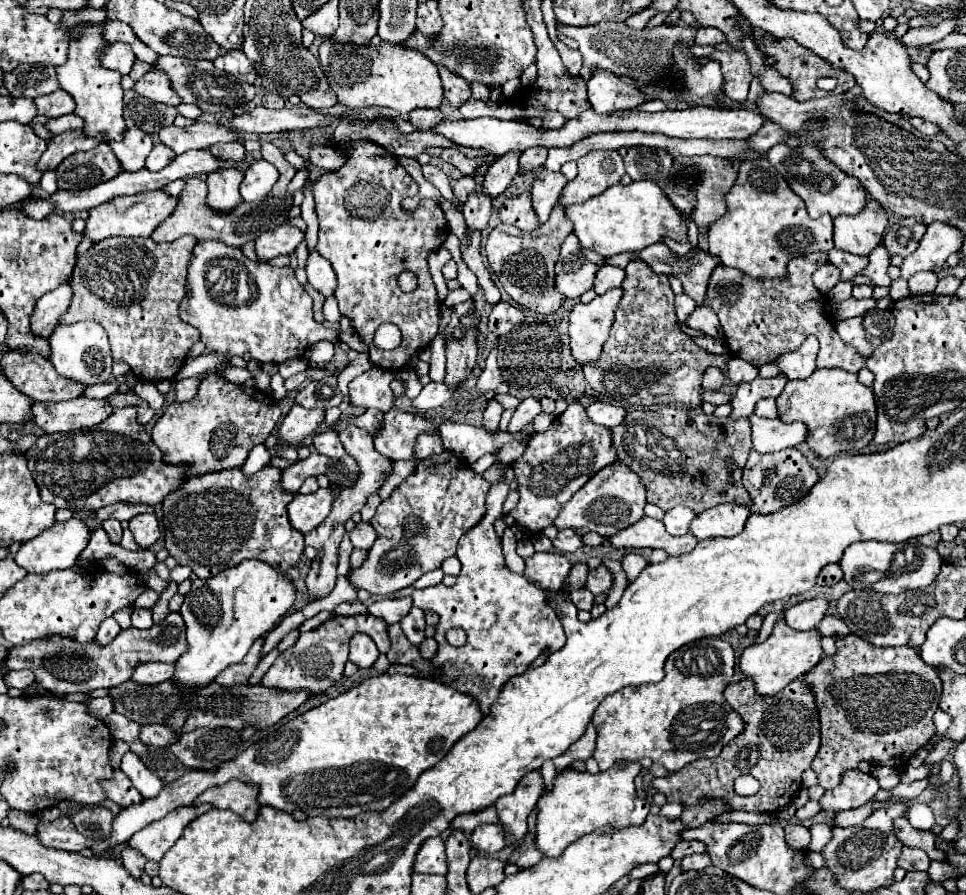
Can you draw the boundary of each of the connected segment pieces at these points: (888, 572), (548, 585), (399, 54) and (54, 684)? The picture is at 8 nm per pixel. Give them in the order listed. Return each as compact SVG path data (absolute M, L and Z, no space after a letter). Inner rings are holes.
M910 539L904 543L882 543L882 541L854 543L846 549L840 561L844 581L852 589L872 589L880 593L902 593L910 589L928 587L938 577L940 565L942 561L938 551L922 545L918 539Z
M502 479L494 483L486 497L486 515L458 541L456 557L462 563L458 583L454 587L435 585L412 593L416 607L428 607L440 615L434 635L440 647L430 659L432 667L440 671L438 679L456 691L472 695L480 703L484 717L488 717L492 703L500 697L502 685L506 685L510 677L526 671L546 647L556 651L566 641L558 615L546 603L546 593L561 590L572 563L562 553L546 551L526 559L524 575L516 575L504 565L494 521L502 515L502 503L508 491ZM532 581L536 581L536 585L532 585ZM452 625L466 631L466 645L454 647L446 641L446 631L452 629Z
M378 35L362 47L338 45L334 39L324 41L318 57L338 103L348 109L380 105L408 115L416 109L440 109L442 105L444 89L438 67L426 55L410 51L402 45L386 43Z
M170 613L164 621L154 623L150 629L128 627L120 631L112 643L98 645L96 639L88 643L72 641L72 637L50 635L30 645L14 647L8 651L4 665L8 669L30 669L36 675L36 683L56 695L66 693L90 693L102 687L116 687L130 679L134 667L138 663L148 661L166 661L174 663L186 651L186 627L180 613Z

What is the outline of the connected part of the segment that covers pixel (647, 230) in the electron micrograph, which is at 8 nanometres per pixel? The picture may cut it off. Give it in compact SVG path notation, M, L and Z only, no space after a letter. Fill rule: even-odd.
M634 181L630 185L618 183L580 205L568 205L566 217L572 221L574 235L580 239L582 247L596 251L602 257L642 251L644 247L658 243L664 235L680 243L686 241L686 225L682 223L680 213L652 181Z

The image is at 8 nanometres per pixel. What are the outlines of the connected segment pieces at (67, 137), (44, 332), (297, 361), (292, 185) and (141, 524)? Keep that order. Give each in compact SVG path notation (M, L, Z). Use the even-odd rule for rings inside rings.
M76 129L76 131L66 131L66 133L60 133L60 135L54 135L46 147L46 151L42 153L42 157L38 159L36 167L46 173L46 171L52 171L58 167L58 163L62 159L66 159L68 155L76 153L76 151L88 151L88 149L94 149L98 143L104 141L103 135L96 135L96 137L86 137L82 133L82 129Z
M62 283L58 289L46 293L46 297L42 297L38 301L38 305L34 309L34 317L30 319L34 333L38 333L42 337L50 337L58 325L58 319L68 311L70 301L72 301L70 283Z
M296 357L279 364L278 372L282 375L283 379L287 379L290 376L304 372L308 367L308 361L303 357ZM306 361L306 362L304 362Z
M308 169L298 170L293 179L288 184L287 192L289 194L293 194L297 190L300 190L306 182L306 179L309 178L309 176L310 172L308 171Z
M140 513L140 515L132 517L130 519L130 531L142 549L148 549L160 537L158 519L154 513Z

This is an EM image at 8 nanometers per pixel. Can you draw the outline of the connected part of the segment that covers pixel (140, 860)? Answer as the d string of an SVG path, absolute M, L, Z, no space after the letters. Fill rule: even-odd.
M126 847L126 849L122 851L122 865L126 867L126 871L128 871L134 879L140 879L140 877L142 877L144 863L146 863L146 859L144 859L136 849Z

